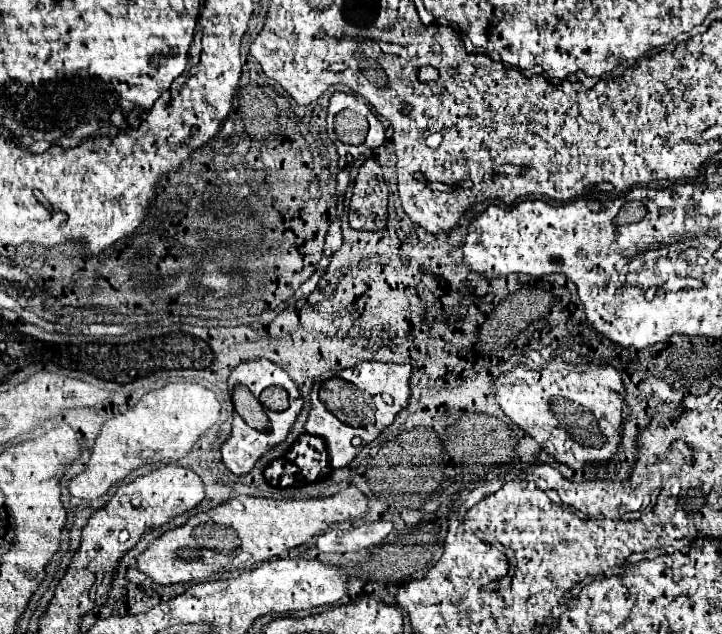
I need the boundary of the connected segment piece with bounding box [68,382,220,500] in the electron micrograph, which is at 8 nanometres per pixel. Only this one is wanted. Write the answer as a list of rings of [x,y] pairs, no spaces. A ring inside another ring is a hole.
[[[180,382],[180,384],[166,384],[158,390],[152,390],[148,394],[144,394],[138,404],[130,406],[124,414],[118,414],[110,420],[106,420],[102,424],[102,430],[98,434],[98,438],[94,440],[94,446],[90,450],[90,462],[86,464],[84,472],[80,472],[78,476],[74,476],[68,482],[68,490],[72,496],[76,498],[84,498],[84,500],[94,500],[98,496],[102,496],[104,492],[108,492],[108,488],[124,478],[128,472],[132,472],[134,468],[146,464],[146,462],[156,462],[156,460],[178,460],[182,456],[186,456],[190,452],[190,448],[194,446],[194,442],[198,440],[198,436],[202,436],[220,416],[220,404],[216,400],[216,394],[208,388],[204,388],[202,384],[196,382]]]

